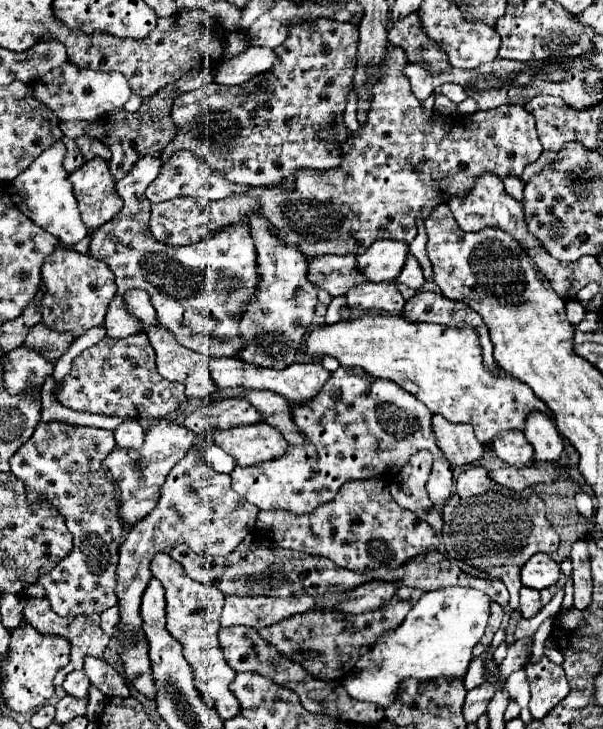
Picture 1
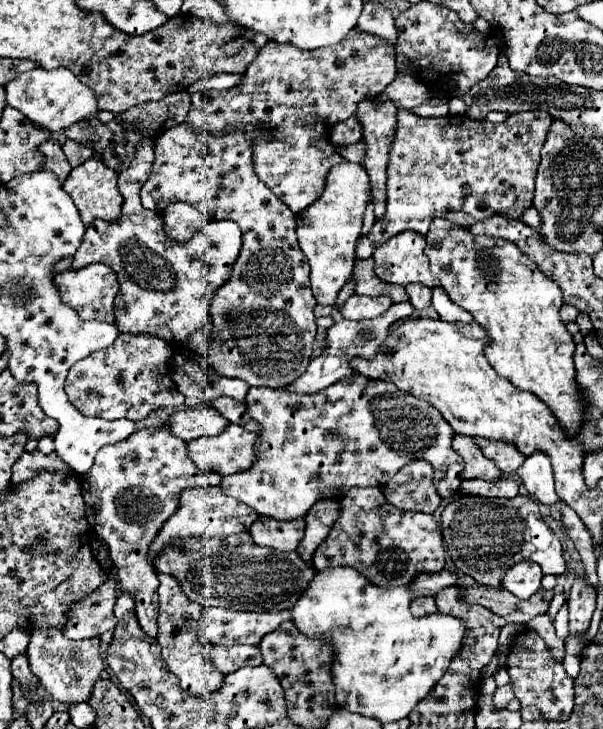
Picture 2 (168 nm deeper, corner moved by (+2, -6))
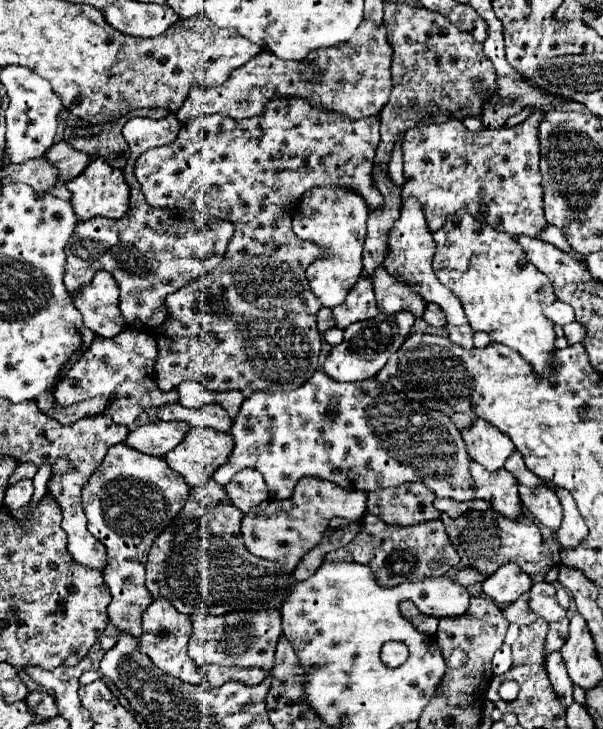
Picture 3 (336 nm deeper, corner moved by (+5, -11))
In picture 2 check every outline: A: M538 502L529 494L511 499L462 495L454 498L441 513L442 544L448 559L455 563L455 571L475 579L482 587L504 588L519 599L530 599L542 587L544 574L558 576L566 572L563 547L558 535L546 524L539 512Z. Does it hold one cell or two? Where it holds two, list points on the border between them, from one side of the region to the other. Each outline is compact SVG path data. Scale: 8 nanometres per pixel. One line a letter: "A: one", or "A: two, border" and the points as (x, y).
A: two, border (544, 573), (535, 562), (522, 560), (516, 562), (502, 577), (502, 587)

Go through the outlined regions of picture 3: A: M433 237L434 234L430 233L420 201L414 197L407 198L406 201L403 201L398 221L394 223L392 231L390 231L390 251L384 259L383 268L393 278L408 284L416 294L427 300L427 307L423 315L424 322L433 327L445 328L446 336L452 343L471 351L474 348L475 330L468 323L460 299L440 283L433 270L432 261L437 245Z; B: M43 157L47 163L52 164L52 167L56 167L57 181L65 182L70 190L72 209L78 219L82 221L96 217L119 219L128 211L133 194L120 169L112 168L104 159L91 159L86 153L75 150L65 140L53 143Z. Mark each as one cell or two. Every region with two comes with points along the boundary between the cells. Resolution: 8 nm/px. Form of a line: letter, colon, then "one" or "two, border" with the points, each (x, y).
A: two, border (427, 303), (436, 303), (443, 309), (446, 321), (445, 327)
B: two, border (91, 159), (76, 177), (69, 179), (65, 183)

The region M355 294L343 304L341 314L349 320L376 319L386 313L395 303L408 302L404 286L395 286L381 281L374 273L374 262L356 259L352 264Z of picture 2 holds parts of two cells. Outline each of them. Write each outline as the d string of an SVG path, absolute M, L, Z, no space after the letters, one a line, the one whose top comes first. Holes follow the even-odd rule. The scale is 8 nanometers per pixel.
M356 259L352 264L352 278L355 280L355 294L380 297L391 297L393 304L408 302L404 286L395 286L381 281L374 273L374 262L370 259Z
M354 294L343 304L341 314L346 319L355 321L376 319L386 313L392 304L391 297L385 295L371 297Z

